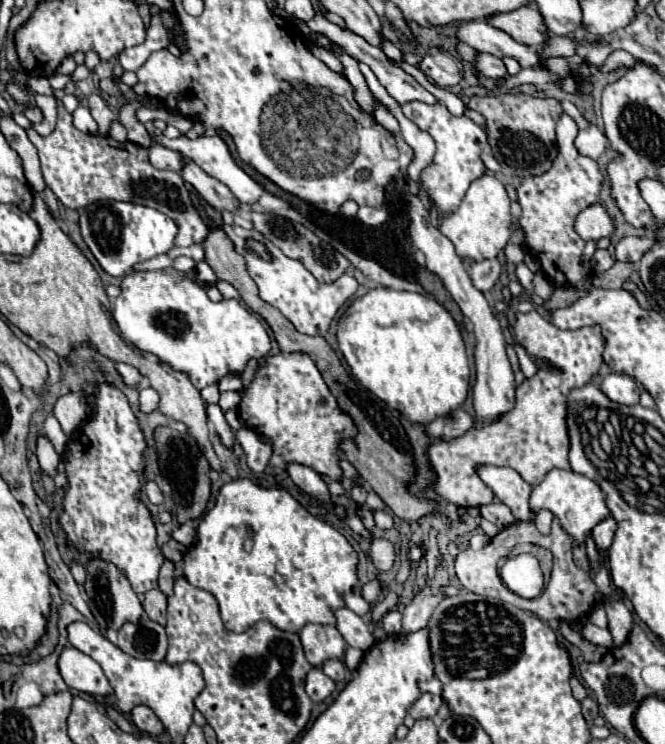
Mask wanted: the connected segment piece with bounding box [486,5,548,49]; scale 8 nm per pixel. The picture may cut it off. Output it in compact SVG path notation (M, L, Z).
M520 7L508 13L496 13L486 19L492 27L508 33L514 41L528 47L542 47L546 43L548 33L542 23L542 15L534 7Z

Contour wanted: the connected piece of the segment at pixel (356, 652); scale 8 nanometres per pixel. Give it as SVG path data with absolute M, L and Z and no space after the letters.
M348 647L346 649L346 667L350 669L350 671L354 671L358 665L360 665L360 661L362 661L362 651L360 649L352 649L352 647Z

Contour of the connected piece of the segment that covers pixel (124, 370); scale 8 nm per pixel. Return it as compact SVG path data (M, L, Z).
M118 363L118 365L116 365L116 371L120 373L124 385L128 385L128 387L138 385L138 383L142 381L142 375L140 375L134 367L130 367L130 365L126 365L126 363Z

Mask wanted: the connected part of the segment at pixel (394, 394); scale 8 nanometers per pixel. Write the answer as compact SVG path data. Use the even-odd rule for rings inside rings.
M386 287L370 289L366 295L354 299L352 305L344 311L338 321L336 337L354 377L378 399L388 403L392 409L398 409L412 423L428 425L436 417L448 415L450 411L462 407L468 395L470 365L460 327L452 315L430 295L394 291Z

